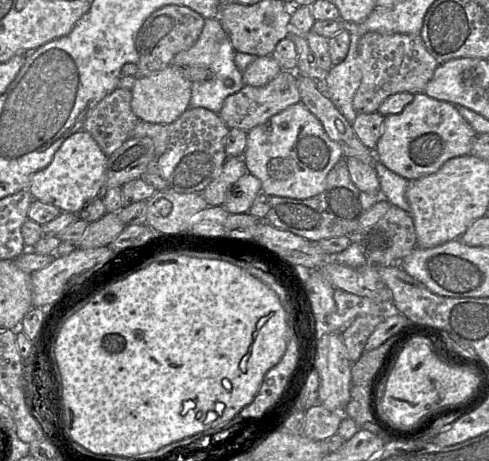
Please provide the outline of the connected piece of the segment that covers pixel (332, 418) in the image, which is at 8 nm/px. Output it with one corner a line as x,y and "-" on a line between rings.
317,403
305,413
304,435
315,441
323,441
337,434
342,419
341,412
330,411

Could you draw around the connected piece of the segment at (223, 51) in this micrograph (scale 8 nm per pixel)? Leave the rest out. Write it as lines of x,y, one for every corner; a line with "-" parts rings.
205,19
203,30
196,43
189,50
176,54
172,61
172,64
177,67
202,66
209,68
214,73
211,80
192,83
189,108
202,107
219,114
225,99
245,86
242,72
234,62
235,53
236,51
229,36
223,29
219,19

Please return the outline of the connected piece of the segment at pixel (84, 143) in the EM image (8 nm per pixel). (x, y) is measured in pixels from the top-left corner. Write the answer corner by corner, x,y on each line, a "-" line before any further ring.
81,129
62,143
46,168
33,175
28,190
33,200
53,205
61,212
78,214
87,203
103,193
107,160
108,156
93,136

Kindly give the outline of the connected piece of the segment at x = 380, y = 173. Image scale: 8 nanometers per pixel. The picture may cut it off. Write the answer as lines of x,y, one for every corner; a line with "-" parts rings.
378,160
374,167
380,183
381,197
411,215
411,208
406,199
410,181
394,173

